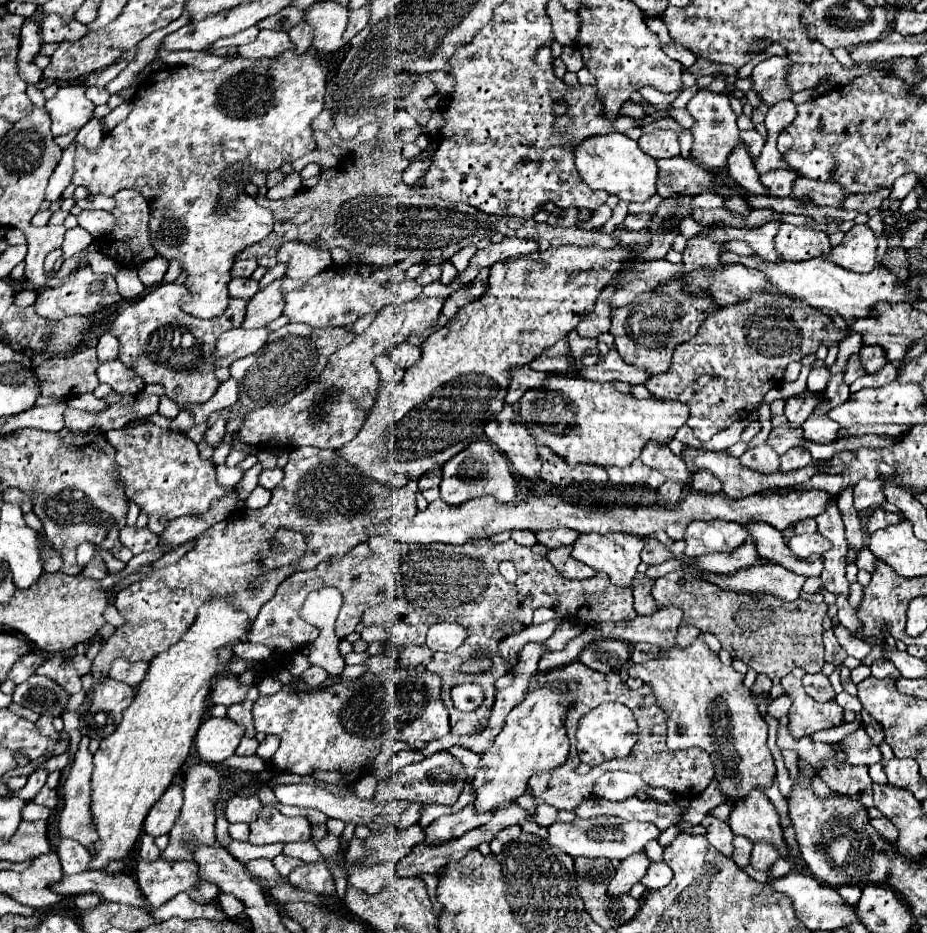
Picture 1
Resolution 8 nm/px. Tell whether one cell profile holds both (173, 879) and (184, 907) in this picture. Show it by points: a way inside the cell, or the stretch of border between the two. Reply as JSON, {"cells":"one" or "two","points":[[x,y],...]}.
{"cells":"two","points":[[148,907],[158,908],[180,893],[187,893],[194,901],[201,902],[201,904],[209,905],[216,903]]}

